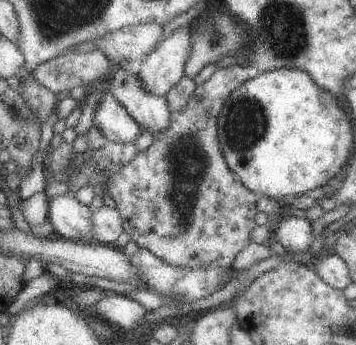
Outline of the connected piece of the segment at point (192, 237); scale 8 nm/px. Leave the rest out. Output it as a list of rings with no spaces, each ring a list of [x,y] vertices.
[[[237,64],[226,68],[218,67],[216,72],[199,84],[192,93],[184,110],[170,113],[170,126],[158,134],[149,148],[132,158],[106,183],[108,202],[120,214],[125,232],[140,249],[148,249],[154,256],[162,258],[170,266],[218,266],[230,268],[231,262],[251,243],[250,234],[258,226],[254,217],[259,212],[256,202],[262,195],[248,190],[236,180],[236,176],[224,160],[218,140],[218,116],[230,94],[249,78],[250,68]]]

